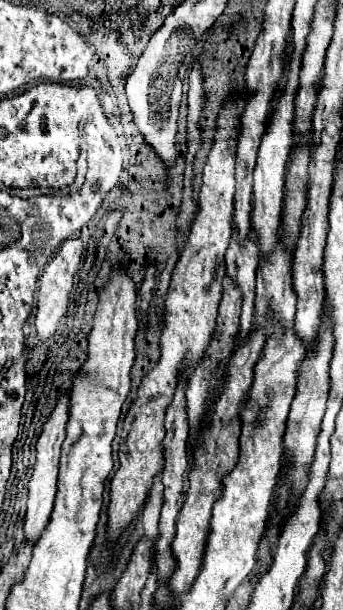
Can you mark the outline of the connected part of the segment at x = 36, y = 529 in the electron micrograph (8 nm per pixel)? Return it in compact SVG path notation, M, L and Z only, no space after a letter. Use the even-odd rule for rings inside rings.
M69 397L59 399L57 407L53 409L49 421L43 427L43 433L37 441L37 461L35 461L35 471L33 477L29 481L29 501L27 501L27 513L25 513L25 541L29 543L37 543L43 529L49 523L51 511L53 511L53 503L55 503L55 493L57 493L57 467L59 467L59 449L61 443L65 439L65 423L69 419Z

